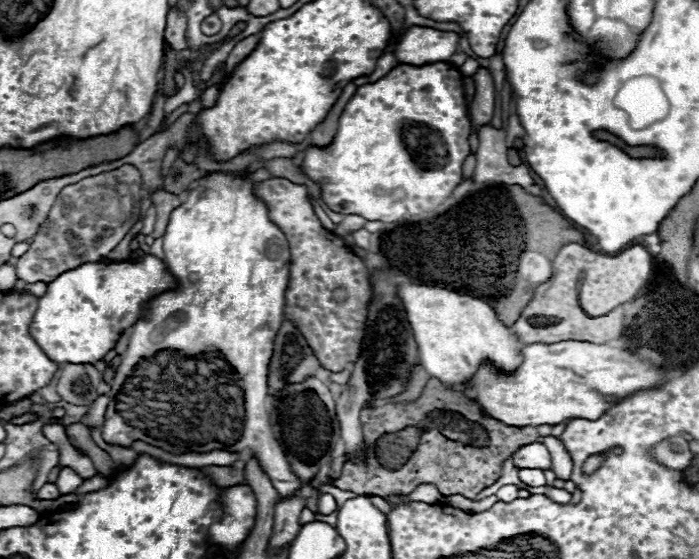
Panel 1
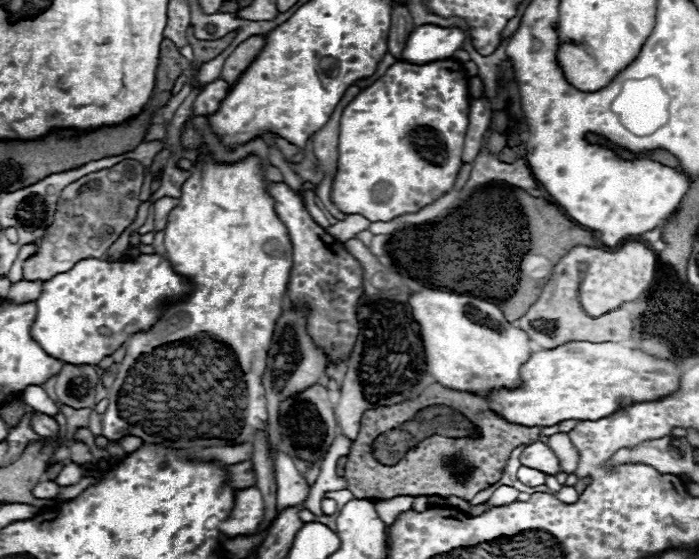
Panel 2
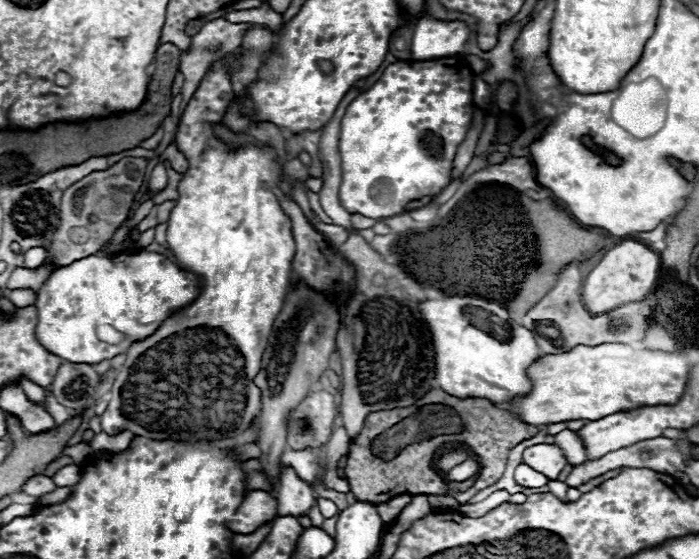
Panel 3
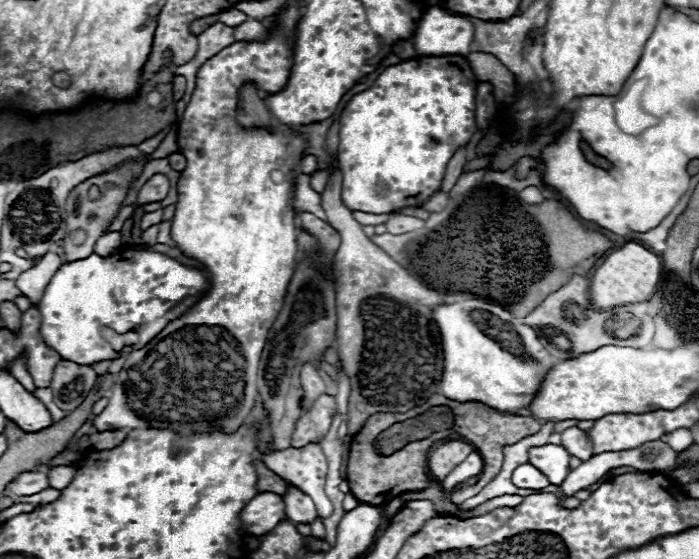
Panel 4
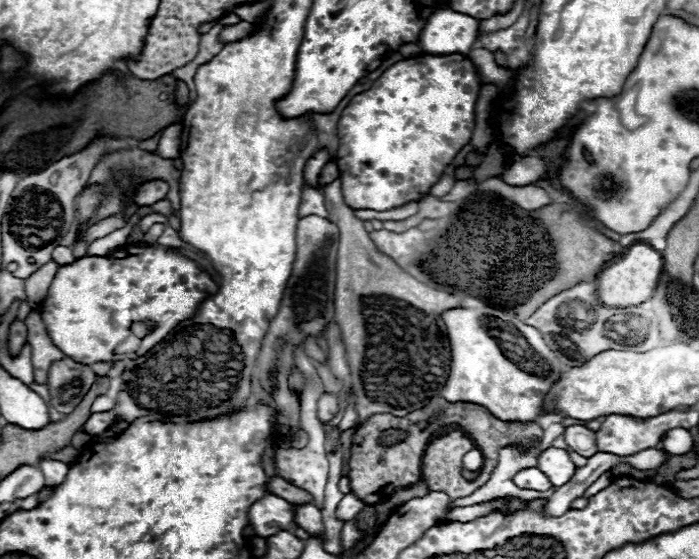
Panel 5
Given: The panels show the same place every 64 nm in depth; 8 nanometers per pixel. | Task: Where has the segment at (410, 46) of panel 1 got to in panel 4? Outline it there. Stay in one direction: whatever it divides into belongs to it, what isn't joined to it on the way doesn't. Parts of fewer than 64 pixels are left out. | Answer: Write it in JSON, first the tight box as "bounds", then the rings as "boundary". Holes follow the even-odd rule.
{"bounds":[412,8,474,56],"boundary":[[[430,8],[412,38],[414,48],[422,56],[444,56],[470,52],[474,38],[474,24],[468,18]]]}

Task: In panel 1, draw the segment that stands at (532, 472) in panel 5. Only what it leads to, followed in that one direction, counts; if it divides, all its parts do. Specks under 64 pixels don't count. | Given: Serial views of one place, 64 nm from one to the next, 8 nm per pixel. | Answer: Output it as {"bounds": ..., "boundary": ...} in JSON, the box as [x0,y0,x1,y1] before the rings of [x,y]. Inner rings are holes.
{"bounds":[518,468,546,486],"boundary":[[[522,468],[518,472],[520,480],[528,486],[544,486],[546,484],[546,478],[544,478],[544,472],[538,470],[538,468]]]}

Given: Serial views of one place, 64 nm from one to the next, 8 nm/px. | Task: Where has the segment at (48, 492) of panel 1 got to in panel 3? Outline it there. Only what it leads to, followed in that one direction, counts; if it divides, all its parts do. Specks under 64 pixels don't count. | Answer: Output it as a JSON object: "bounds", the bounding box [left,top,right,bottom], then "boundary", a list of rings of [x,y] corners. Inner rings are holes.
{"bounds":[22,474,56,496],"boundary":[[[38,474],[38,476],[32,476],[30,480],[24,482],[22,492],[28,494],[28,496],[42,496],[46,492],[52,492],[54,488],[56,488],[56,484],[52,482],[52,478],[48,478],[44,474]]]}

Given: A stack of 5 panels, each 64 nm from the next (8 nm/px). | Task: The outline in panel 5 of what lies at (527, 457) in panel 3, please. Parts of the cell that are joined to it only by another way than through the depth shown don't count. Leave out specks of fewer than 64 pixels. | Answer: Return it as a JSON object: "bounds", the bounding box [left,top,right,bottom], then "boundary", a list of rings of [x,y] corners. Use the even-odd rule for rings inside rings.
{"bounds":[538,448,576,488],"boundary":[[[548,448],[538,458],[538,468],[548,476],[548,480],[558,488],[572,480],[576,466],[570,460],[570,454],[560,448]]]}

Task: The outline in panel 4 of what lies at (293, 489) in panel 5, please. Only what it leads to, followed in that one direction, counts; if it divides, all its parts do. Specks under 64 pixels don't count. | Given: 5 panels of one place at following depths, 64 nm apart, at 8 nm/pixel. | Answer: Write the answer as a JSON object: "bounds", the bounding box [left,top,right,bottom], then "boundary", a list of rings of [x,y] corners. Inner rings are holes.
{"bounds":[256,460,288,496],"boundary":[[[256,460],[256,472],[258,472],[258,490],[274,492],[280,496],[288,492],[288,484],[280,476],[276,476],[272,470],[268,470],[260,460]]]}

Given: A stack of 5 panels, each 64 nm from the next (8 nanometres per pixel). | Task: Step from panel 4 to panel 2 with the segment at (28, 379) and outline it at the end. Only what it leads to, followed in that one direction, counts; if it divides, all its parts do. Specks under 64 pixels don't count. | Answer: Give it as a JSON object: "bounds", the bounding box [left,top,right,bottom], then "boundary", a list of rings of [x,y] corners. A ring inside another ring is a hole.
{"bounds":[22,386,58,416],"boundary":[[[26,386],[26,390],[22,392],[22,396],[24,396],[24,402],[28,406],[32,406],[32,408],[36,408],[40,412],[46,412],[50,416],[54,416],[58,412],[56,402],[52,402],[50,396],[40,386]]]}

